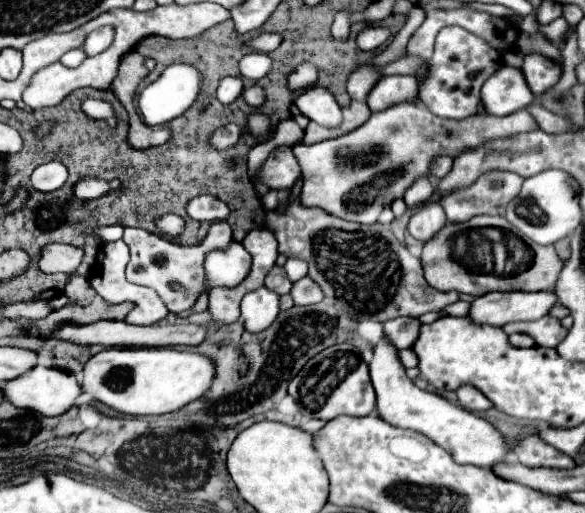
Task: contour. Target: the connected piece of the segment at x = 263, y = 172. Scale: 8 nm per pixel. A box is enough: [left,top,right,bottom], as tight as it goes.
[257,146,301,190]

